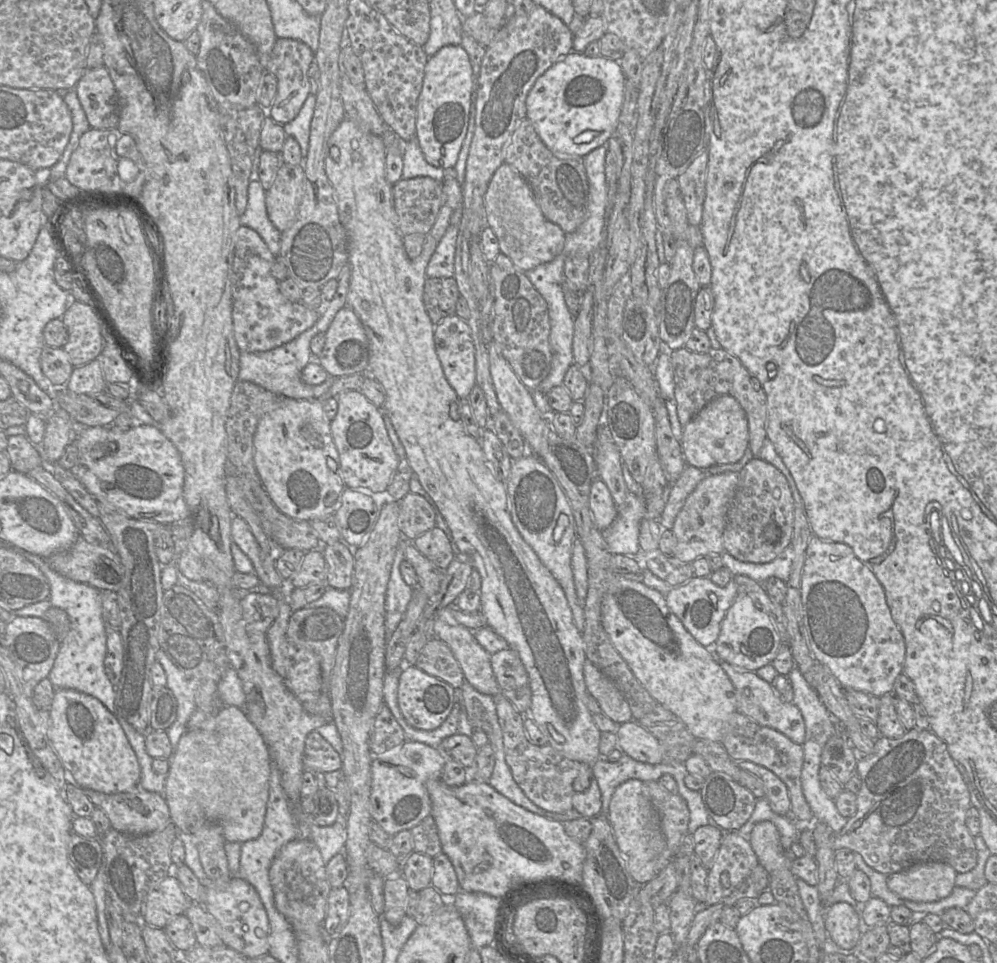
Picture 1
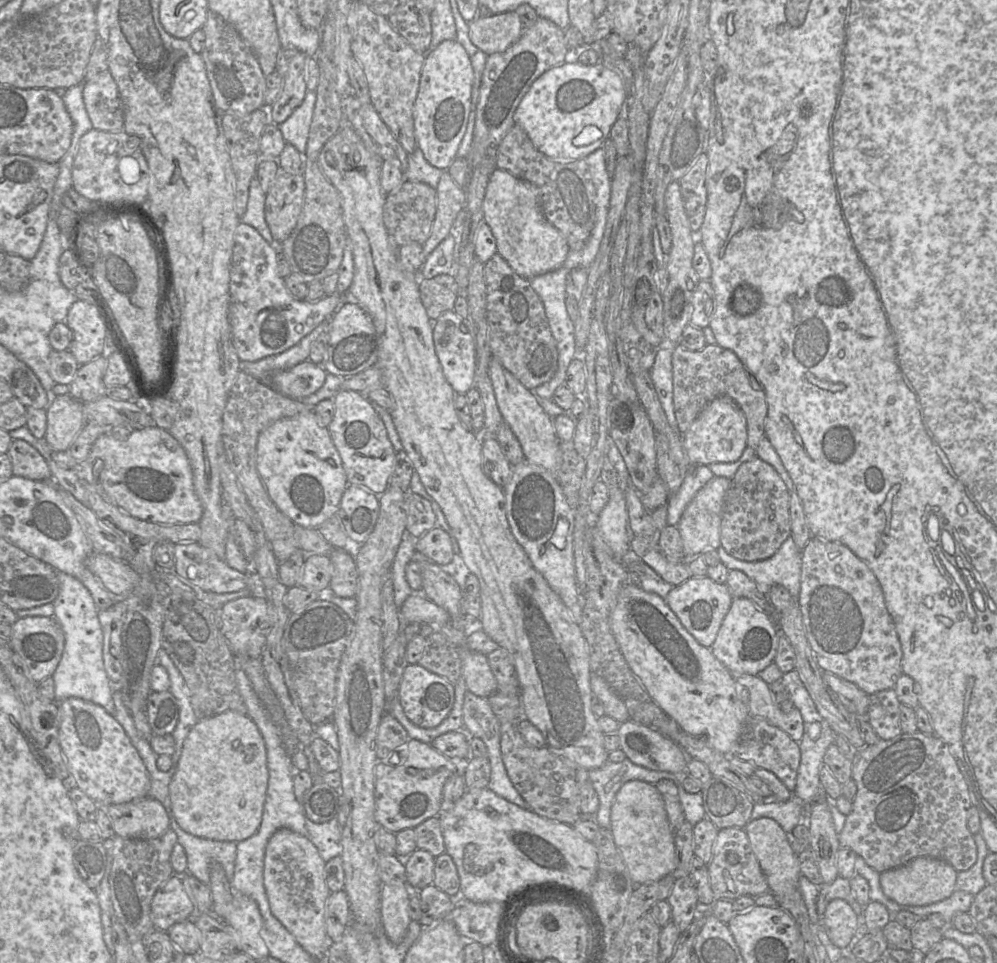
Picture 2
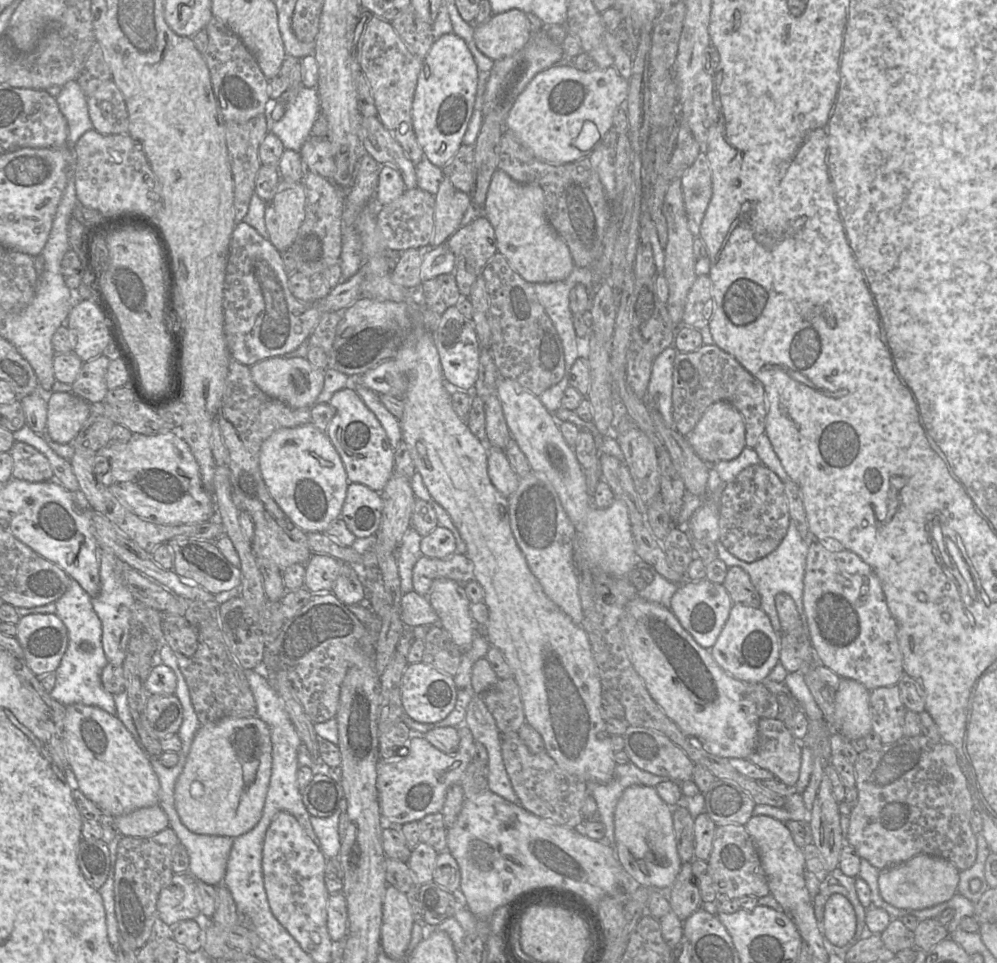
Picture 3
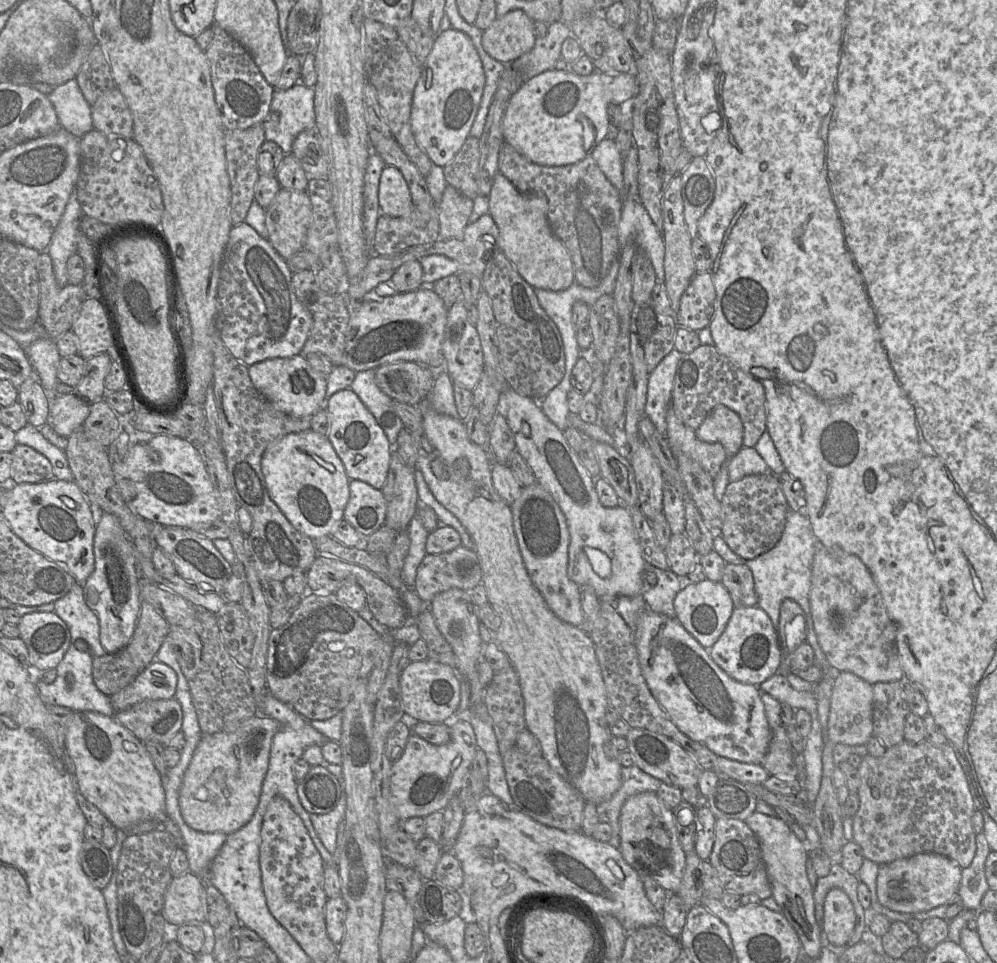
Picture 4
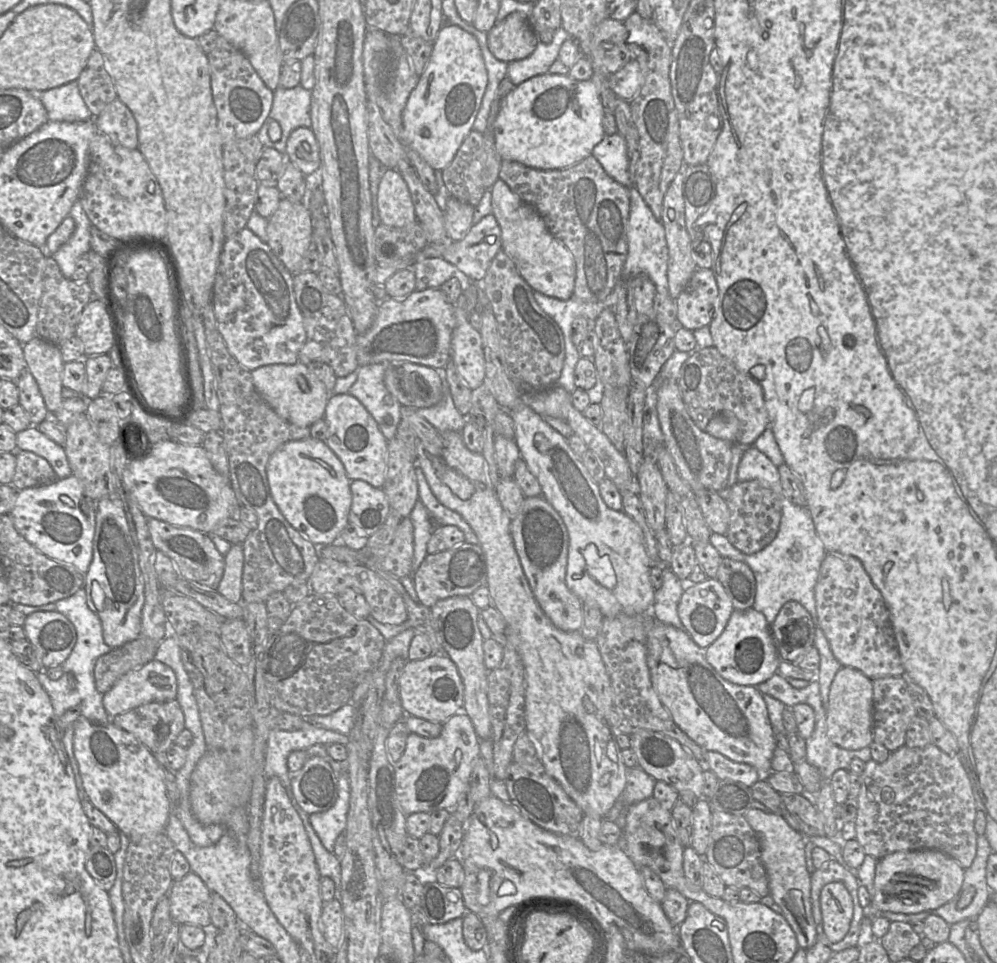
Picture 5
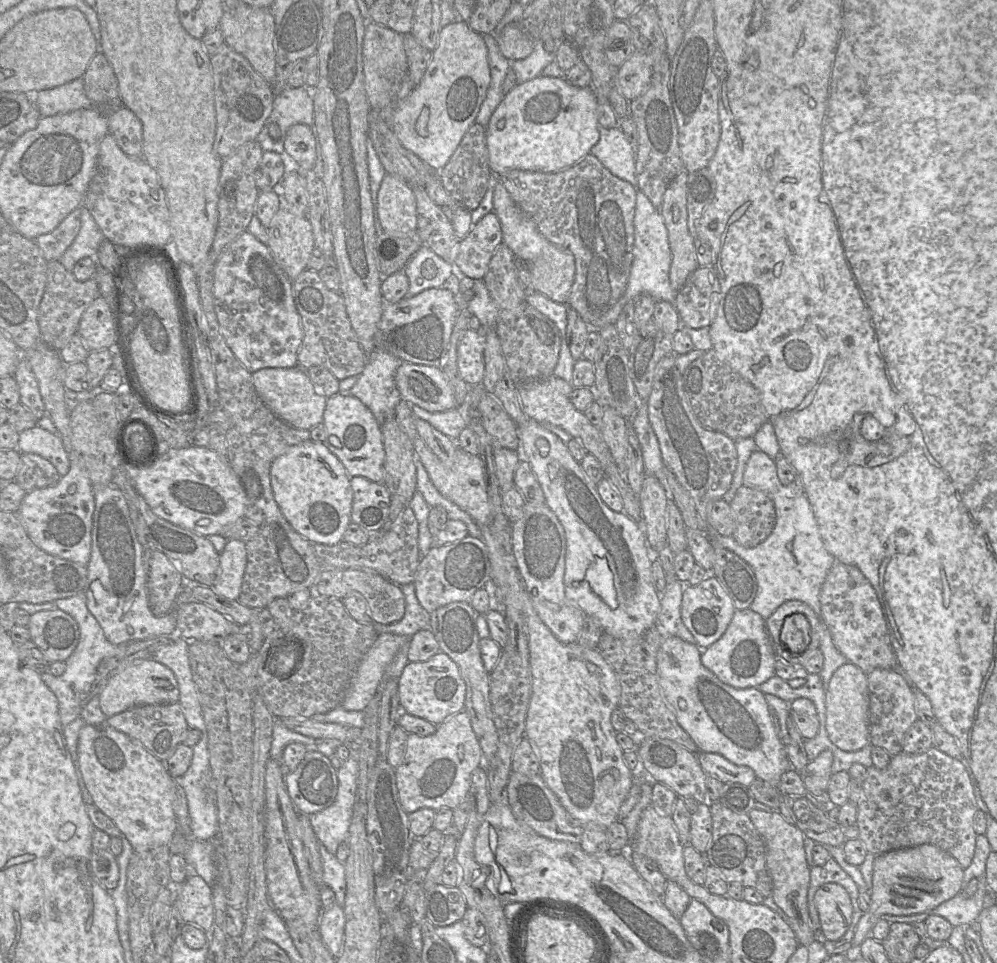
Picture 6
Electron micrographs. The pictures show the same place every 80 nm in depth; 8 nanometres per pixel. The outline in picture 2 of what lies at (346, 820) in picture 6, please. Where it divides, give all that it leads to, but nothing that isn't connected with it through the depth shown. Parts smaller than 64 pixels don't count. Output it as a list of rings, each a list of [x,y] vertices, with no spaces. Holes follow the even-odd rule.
[[[338,814],[324,823],[315,823],[306,817],[305,824],[309,840],[318,849],[320,856],[325,862],[341,855],[343,828],[339,825]]]

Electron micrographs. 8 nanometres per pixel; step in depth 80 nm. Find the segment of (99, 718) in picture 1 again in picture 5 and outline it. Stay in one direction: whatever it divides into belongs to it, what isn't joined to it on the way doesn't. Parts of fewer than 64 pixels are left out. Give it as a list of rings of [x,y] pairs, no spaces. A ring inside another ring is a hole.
[[[80,716],[74,723],[74,754],[89,801],[100,810],[130,841],[165,832],[171,814],[165,778],[154,754],[134,735],[112,723],[99,724]]]

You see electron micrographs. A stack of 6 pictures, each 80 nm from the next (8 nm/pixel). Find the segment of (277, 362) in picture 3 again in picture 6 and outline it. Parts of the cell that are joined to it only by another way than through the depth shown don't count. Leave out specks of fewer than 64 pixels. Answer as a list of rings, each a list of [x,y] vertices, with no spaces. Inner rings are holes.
[[[262,368],[252,373],[252,382],[262,402],[292,427],[311,430],[323,422],[327,397],[313,385],[305,368]]]

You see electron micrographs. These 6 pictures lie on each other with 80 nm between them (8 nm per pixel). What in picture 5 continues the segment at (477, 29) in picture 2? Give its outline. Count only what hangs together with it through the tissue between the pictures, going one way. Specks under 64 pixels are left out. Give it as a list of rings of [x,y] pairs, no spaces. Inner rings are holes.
[[[519,12],[509,14],[487,32],[488,48],[500,61],[510,63],[530,56],[537,45],[536,32]]]

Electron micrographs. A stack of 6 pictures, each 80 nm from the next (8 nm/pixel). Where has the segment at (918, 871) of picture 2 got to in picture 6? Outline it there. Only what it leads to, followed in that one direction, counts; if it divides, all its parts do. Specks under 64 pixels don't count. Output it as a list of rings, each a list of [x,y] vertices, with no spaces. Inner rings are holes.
[[[932,844],[900,848],[876,855],[873,864],[872,889],[870,891],[871,906],[867,912],[862,914],[856,926],[852,946],[860,946],[866,937],[871,935],[873,926],[883,914],[919,914],[953,898],[962,891],[963,871],[964,869],[953,856]]]

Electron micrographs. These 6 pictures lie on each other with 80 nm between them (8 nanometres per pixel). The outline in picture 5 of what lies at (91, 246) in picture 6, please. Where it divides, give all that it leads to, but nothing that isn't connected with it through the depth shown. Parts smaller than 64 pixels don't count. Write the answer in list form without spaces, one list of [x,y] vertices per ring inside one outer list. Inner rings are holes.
[[[79,199],[73,204],[70,216],[74,219],[75,230],[69,240],[52,256],[57,262],[61,273],[67,279],[72,278],[77,259],[81,256],[87,257],[87,253],[91,250],[92,223]]]

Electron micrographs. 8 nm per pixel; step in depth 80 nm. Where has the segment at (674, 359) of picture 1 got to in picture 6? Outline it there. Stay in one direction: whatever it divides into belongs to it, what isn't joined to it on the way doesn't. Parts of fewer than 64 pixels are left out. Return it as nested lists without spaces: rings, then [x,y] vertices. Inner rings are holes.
[[[712,348],[691,362],[683,374],[684,391],[698,422],[706,429],[722,432],[732,440],[754,437],[768,421],[759,391],[730,366],[718,359]]]

